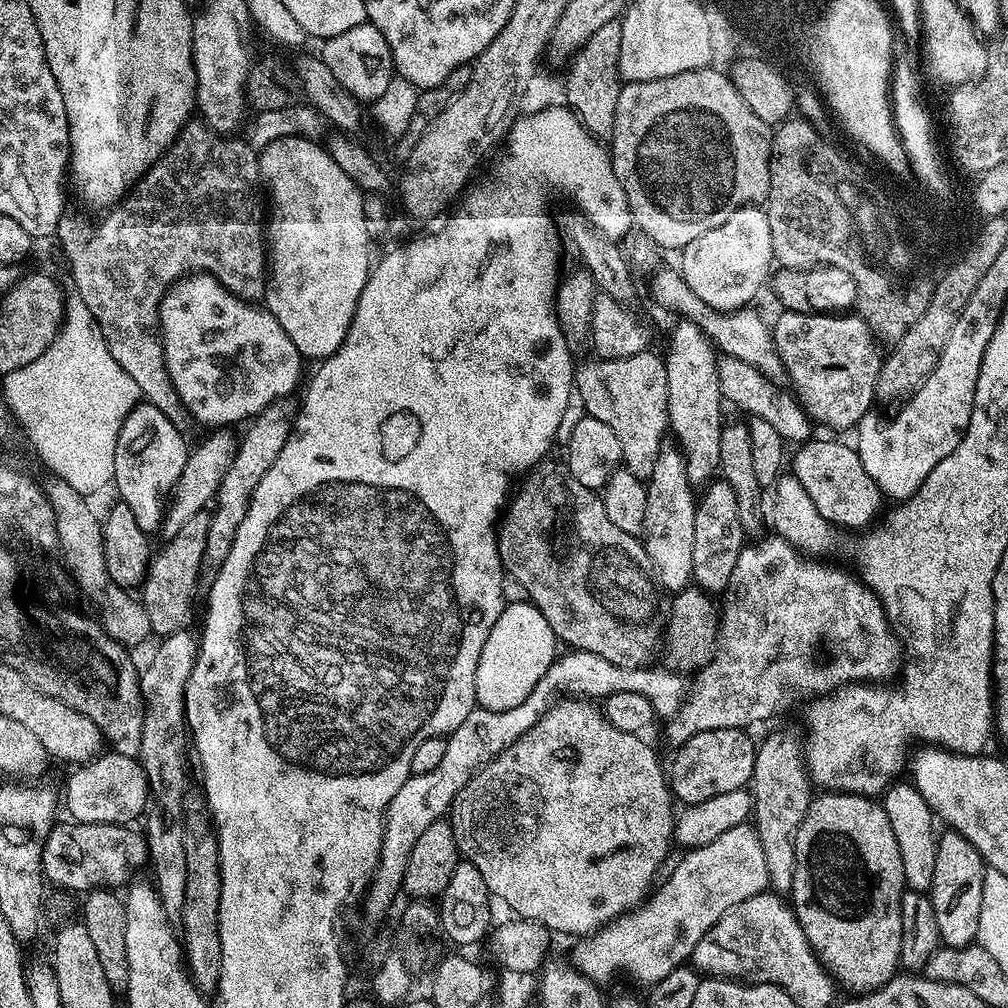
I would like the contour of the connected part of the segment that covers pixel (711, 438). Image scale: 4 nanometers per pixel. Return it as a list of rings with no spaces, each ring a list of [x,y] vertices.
[[[680,318],[668,336],[668,353],[662,359],[666,366],[668,391],[668,426],[677,436],[684,454],[688,480],[694,486],[704,486],[719,473],[720,379],[718,352],[711,338],[694,322]]]

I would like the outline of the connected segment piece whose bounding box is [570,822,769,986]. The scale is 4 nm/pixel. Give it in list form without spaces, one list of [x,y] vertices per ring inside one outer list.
[[[751,823],[734,826],[731,830],[726,830],[726,834],[714,838],[714,842],[701,848],[689,848],[683,854],[685,856],[673,866],[672,873],[659,881],[655,892],[640,907],[633,908],[631,912],[623,912],[621,916],[577,943],[580,945],[570,955],[572,967],[593,982],[608,980],[615,972],[625,972],[645,986],[662,982],[666,974],[670,974],[691,957],[694,946],[702,942],[702,934],[710,931],[714,922],[718,922],[718,918],[726,914],[726,910],[738,906],[738,902],[746,902],[746,898],[754,898],[754,894],[769,887],[766,854]]]

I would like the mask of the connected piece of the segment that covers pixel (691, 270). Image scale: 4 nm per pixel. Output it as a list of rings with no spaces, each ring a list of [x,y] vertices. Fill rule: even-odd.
[[[760,206],[739,208],[722,222],[722,226],[702,234],[702,238],[694,238],[679,256],[680,277],[706,306],[721,314],[747,308],[753,303],[756,291],[763,286],[768,267],[774,264],[768,213]]]

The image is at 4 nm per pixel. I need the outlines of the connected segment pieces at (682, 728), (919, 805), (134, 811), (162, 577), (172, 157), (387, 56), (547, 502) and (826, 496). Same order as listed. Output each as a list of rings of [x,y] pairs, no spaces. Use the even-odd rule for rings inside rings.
[[[771,534],[765,540],[760,540],[757,544],[752,542],[745,543],[744,547],[740,549],[738,554],[738,562],[734,566],[734,574],[730,581],[730,591],[727,593],[728,605],[723,605],[722,619],[718,629],[718,639],[716,641],[716,653],[712,655],[712,661],[708,663],[705,668],[701,668],[699,672],[695,673],[693,682],[690,684],[690,691],[687,693],[684,705],[681,706],[679,714],[671,717],[667,721],[668,724],[664,728],[664,736],[672,743],[672,746],[683,746],[689,742],[695,741],[696,735],[707,734],[710,732],[718,732],[721,734],[727,733],[729,730],[748,730],[751,729],[751,724],[760,724],[763,720],[768,720],[771,716],[776,716],[783,710],[784,704],[780,700],[788,700],[792,696],[792,680],[796,680],[800,676],[800,680],[808,688],[813,688],[813,693],[827,694],[837,686],[843,685],[845,682],[851,681],[853,677],[860,682],[884,682],[891,672],[899,673],[902,668],[902,645],[892,627],[888,623],[888,615],[884,613],[884,608],[880,604],[878,597],[872,593],[872,589],[867,588],[855,571],[849,570],[847,572],[844,568],[839,568],[836,564],[823,564],[823,559],[820,558],[806,558],[805,553],[801,552],[799,548],[795,548],[789,540],[782,539],[778,534]],[[844,602],[844,658],[840,658],[838,662],[825,662],[824,665],[811,664],[808,661],[809,657],[800,651],[796,645],[796,620],[794,620],[794,606],[814,606],[814,614],[816,612],[824,612],[824,606],[832,606]]]
[[[893,782],[884,789],[882,803],[886,810],[886,818],[890,818],[894,838],[898,838],[898,851],[902,853],[904,883],[911,891],[927,893],[934,882],[934,862],[938,859],[937,821],[934,819],[932,807],[928,805],[926,798],[922,798],[915,784],[900,783]]]
[[[113,750],[105,751],[75,769],[76,772],[68,780],[64,792],[62,788],[62,804],[68,807],[68,812],[77,824],[126,824],[131,825],[132,820],[139,821],[145,815],[148,807],[148,779],[144,767],[139,759],[129,753],[116,753]]]
[[[207,511],[194,514],[190,522],[182,525],[178,534],[167,537],[163,542],[164,549],[151,557],[147,575],[142,583],[142,603],[149,616],[152,632],[163,638],[181,631],[192,614],[192,599],[196,596],[196,583],[200,580],[200,572],[204,568],[206,554],[206,534],[210,534],[211,515]]]
[[[196,118],[189,119],[176,140],[164,151],[164,155],[132,185],[131,192],[119,204],[113,204],[101,215],[104,217],[101,218],[100,225],[93,232],[84,228],[83,222],[78,217],[66,214],[61,218],[54,233],[55,239],[60,239],[60,248],[64,251],[65,258],[68,259],[69,270],[72,271],[71,287],[81,294],[82,302],[90,308],[91,314],[101,327],[110,353],[113,354],[116,362],[130,374],[130,377],[134,378],[134,381],[138,384],[141,397],[147,403],[153,404],[158,410],[162,411],[166,418],[183,434],[189,431],[190,417],[184,408],[182,398],[178,398],[178,390],[174,390],[174,386],[170,382],[170,374],[166,370],[164,344],[160,341],[161,300],[163,300],[168,289],[181,279],[180,272],[188,272],[184,274],[211,274],[215,276],[218,283],[229,288],[235,296],[243,296],[249,302],[259,301],[259,296],[262,295],[261,297],[263,297],[266,292],[266,216],[265,213],[264,216],[260,213],[260,196],[262,200],[260,158],[257,149],[253,148],[247,139],[232,139],[236,138],[218,138],[217,133],[213,132],[207,124]]]
[[[370,23],[354,26],[354,30],[346,30],[346,34],[338,34],[334,38],[323,41],[319,45],[318,55],[330,66],[330,74],[342,82],[344,89],[361,102],[373,102],[384,94],[394,77],[394,65],[390,46],[386,46],[386,38],[382,38],[382,30]]]
[[[545,458],[531,469],[519,481],[518,487],[515,489],[514,495],[511,497],[510,503],[507,505],[506,511],[503,513],[502,519],[498,524],[498,535],[496,537],[496,545],[500,551],[500,563],[504,565],[505,573],[509,577],[512,576],[517,580],[515,583],[522,589],[527,599],[536,607],[546,618],[546,622],[550,622],[550,630],[554,630],[557,641],[561,645],[567,646],[569,649],[578,652],[589,652],[590,654],[598,654],[598,658],[606,658],[606,662],[610,662],[614,666],[640,666],[648,660],[656,652],[656,644],[648,637],[648,627],[652,624],[652,619],[656,616],[656,588],[657,585],[627,556],[624,552],[640,552],[642,548],[642,540],[640,536],[631,536],[624,530],[620,530],[610,522],[610,517],[606,514],[606,506],[603,505],[601,497],[595,491],[586,486],[582,486],[582,482],[578,482],[574,478],[574,474],[570,474],[567,463],[560,464],[553,458]]]
[[[813,438],[799,445],[795,452],[796,457],[790,460],[791,475],[802,482],[806,494],[810,494],[810,502],[818,506],[822,518],[826,518],[829,525],[842,524],[846,528],[864,530],[877,519],[875,516],[880,512],[882,501],[880,487],[870,474],[866,474],[866,466],[862,466],[862,458],[851,443]]]

